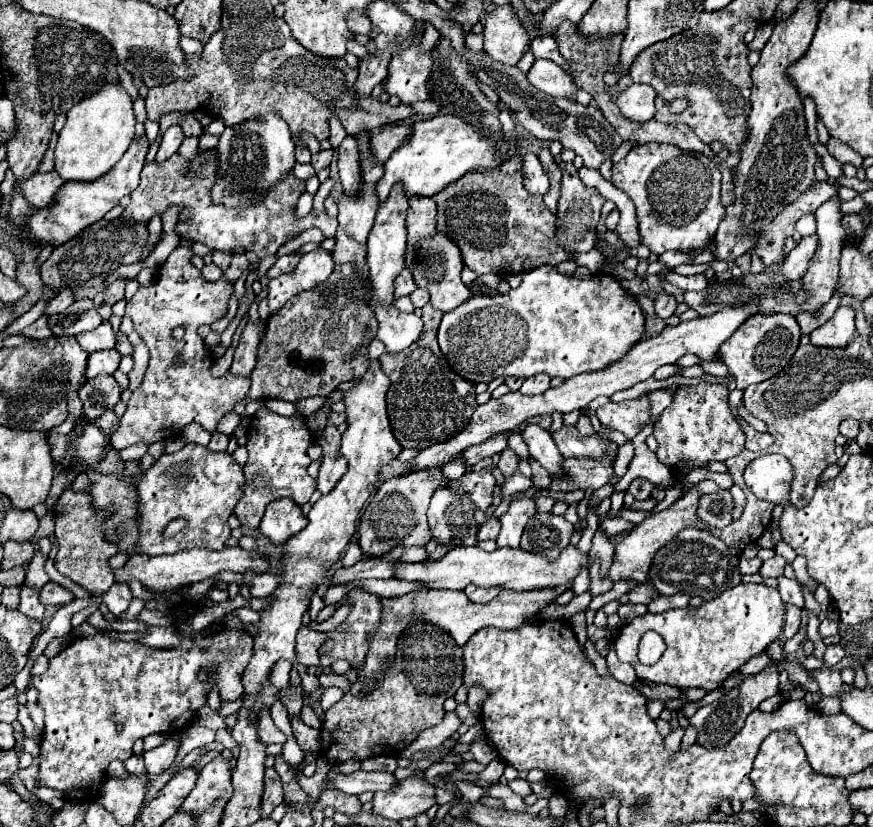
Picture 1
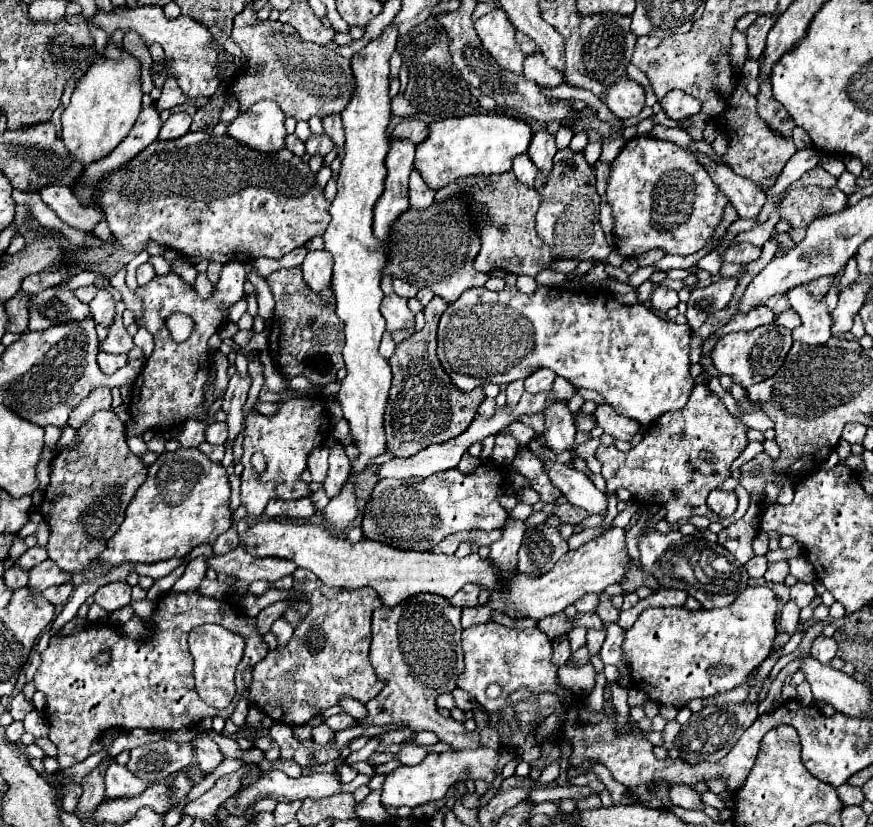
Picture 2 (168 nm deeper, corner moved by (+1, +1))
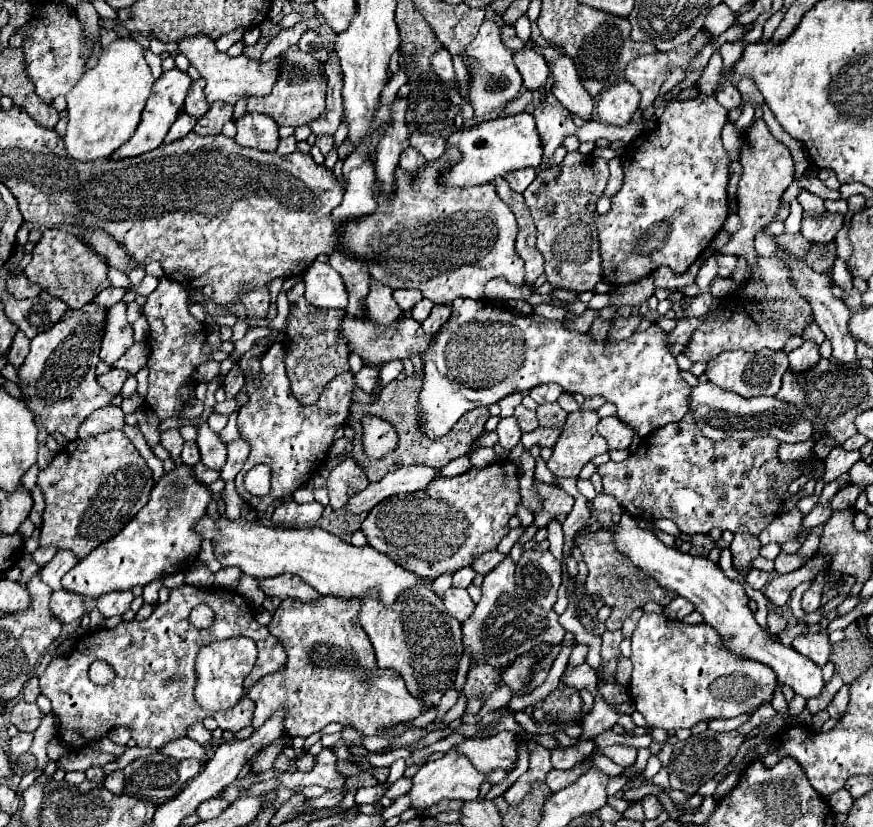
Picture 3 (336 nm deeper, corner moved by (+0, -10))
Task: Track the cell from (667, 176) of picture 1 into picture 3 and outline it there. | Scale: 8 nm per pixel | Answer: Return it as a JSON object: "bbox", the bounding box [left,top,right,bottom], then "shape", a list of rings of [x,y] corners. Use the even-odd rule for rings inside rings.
{"bbox":[594,95,730,285],"shape":[[[698,95],[696,99],[670,101],[664,115],[658,119],[656,129],[640,133],[622,151],[624,185],[612,197],[612,207],[604,215],[594,215],[598,229],[602,273],[610,285],[630,285],[642,277],[648,277],[658,267],[666,265],[674,273],[684,273],[700,253],[712,243],[728,217],[728,167],[730,157],[722,147],[720,131],[728,121],[728,111],[712,97]]]}

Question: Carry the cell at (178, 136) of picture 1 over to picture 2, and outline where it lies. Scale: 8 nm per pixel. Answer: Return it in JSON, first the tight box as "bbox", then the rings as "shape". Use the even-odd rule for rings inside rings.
{"bbox":[159,114,191,140],"shape":[[[171,114],[169,120],[163,124],[161,132],[159,132],[159,140],[175,140],[181,138],[183,134],[189,132],[191,126],[191,116],[189,114]]]}

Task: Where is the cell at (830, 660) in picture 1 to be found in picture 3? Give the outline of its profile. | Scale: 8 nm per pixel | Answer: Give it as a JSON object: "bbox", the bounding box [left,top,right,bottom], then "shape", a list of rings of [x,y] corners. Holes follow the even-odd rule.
{"bbox":[792,631,830,665],"shape":[[[822,631],[822,633],[808,633],[808,635],[798,635],[794,637],[792,649],[796,649],[800,655],[812,659],[816,665],[824,665],[828,661],[828,655],[830,655],[830,643],[828,643],[828,633]]]}

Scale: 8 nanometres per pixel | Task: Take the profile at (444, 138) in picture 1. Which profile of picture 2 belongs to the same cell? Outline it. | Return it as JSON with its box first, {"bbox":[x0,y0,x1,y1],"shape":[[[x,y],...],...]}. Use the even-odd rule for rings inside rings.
{"bbox":[415,112,533,190],"shape":[[[495,112],[437,120],[429,124],[429,136],[425,142],[417,144],[415,170],[419,170],[427,186],[433,190],[471,174],[503,174],[511,170],[511,162],[517,154],[527,152],[531,136],[533,132],[527,120],[517,120]]]}

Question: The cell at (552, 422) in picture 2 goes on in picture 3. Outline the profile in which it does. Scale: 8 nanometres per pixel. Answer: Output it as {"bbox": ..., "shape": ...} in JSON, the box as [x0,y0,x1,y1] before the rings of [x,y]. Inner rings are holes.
{"bbox":[536,403,566,427],"shape":[[[558,403],[538,405],[536,415],[538,415],[538,423],[542,427],[560,427],[566,421],[566,413],[564,413],[564,409],[560,409]]]}

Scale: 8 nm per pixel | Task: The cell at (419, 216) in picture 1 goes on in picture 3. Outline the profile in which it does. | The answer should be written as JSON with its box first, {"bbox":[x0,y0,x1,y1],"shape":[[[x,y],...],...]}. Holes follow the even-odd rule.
{"bbox":[398,147,426,171],"shape":[[[412,147],[404,149],[404,153],[400,153],[400,161],[398,161],[398,165],[400,165],[402,169],[406,169],[406,171],[414,171],[414,169],[422,167],[424,163],[426,163],[426,159],[420,157],[420,151],[416,151],[416,149],[412,149]]]}

